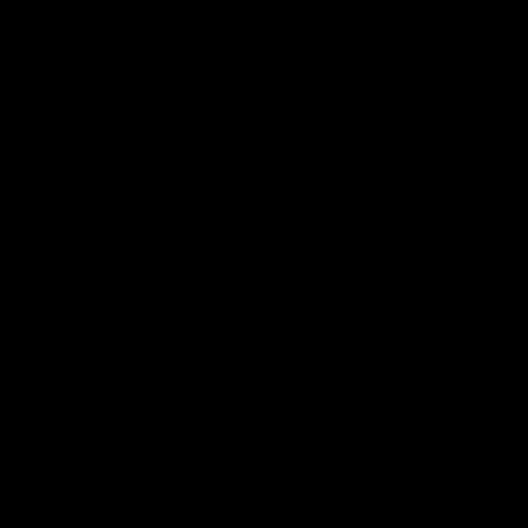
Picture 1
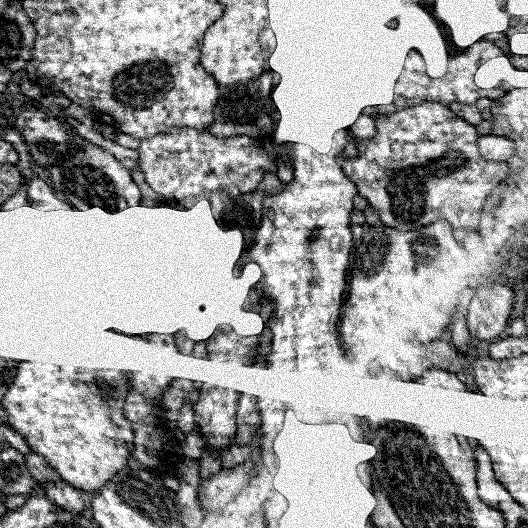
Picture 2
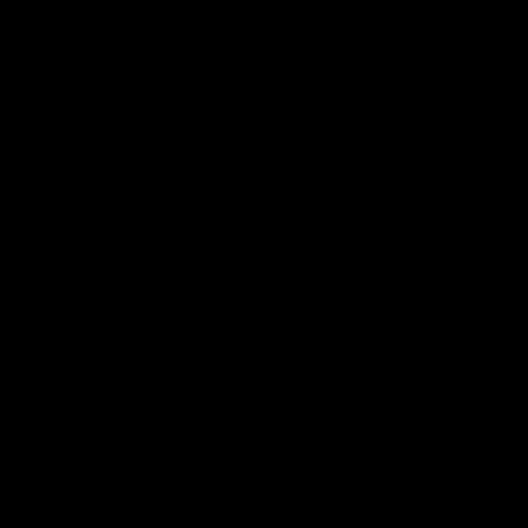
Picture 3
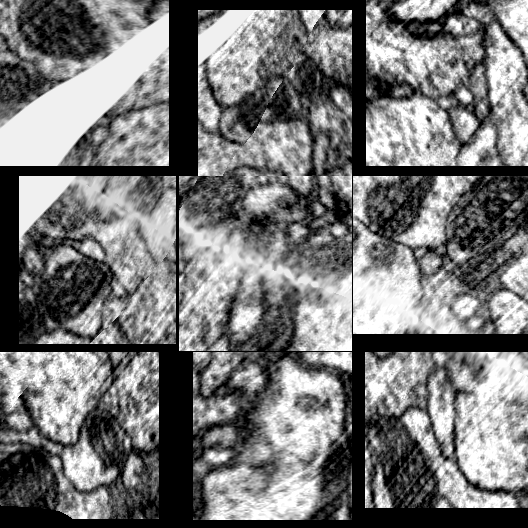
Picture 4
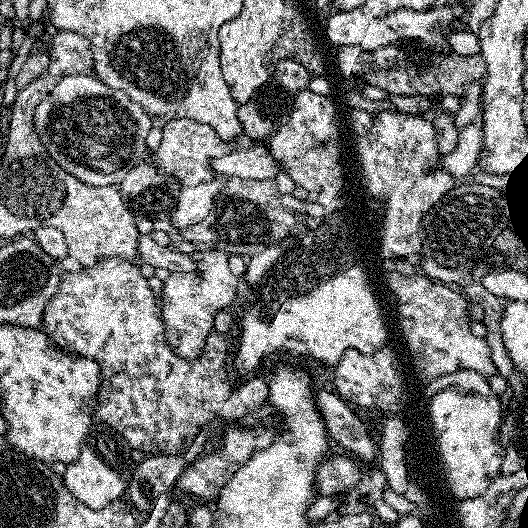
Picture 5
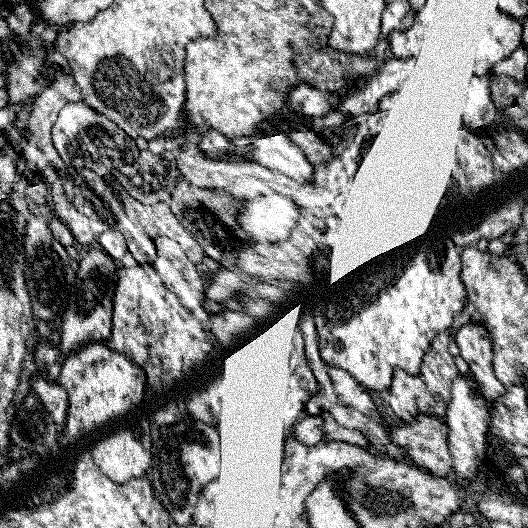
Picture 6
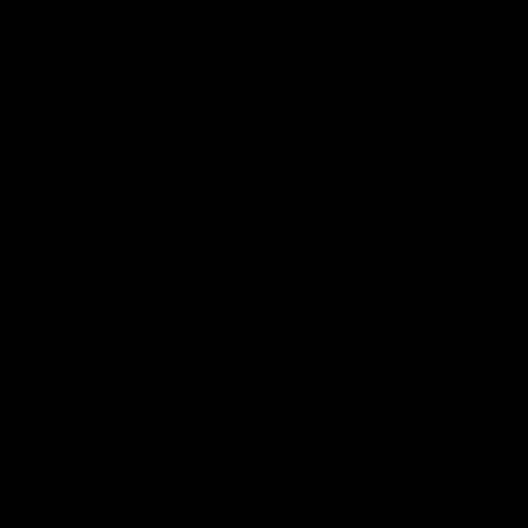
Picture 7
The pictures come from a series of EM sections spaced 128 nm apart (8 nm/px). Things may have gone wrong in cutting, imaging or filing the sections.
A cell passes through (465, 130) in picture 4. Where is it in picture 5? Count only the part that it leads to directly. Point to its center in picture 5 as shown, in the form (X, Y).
(447, 139)

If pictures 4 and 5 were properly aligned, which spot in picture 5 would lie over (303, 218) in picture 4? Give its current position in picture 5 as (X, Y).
(312, 217)

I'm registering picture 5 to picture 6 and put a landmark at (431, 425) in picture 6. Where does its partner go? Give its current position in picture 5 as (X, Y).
(377, 406)

